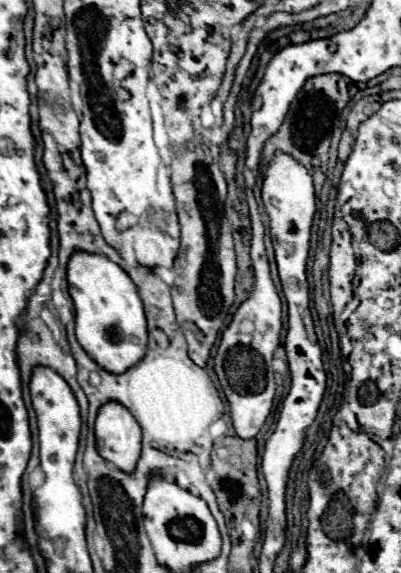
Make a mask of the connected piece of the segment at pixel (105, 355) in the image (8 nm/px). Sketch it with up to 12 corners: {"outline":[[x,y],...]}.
{"outline":[[75,253],[75,335],[113,375],[147,351],[131,279]]}

